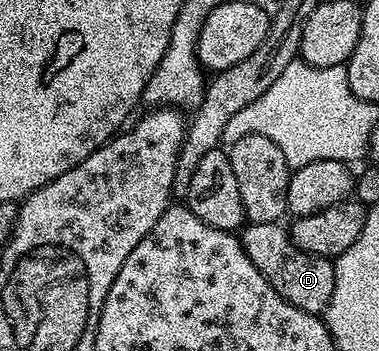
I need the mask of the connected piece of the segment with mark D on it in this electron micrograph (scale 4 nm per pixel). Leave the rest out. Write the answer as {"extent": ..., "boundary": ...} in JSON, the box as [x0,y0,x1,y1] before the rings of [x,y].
{"extent":[239,223,336,316],"boundary":[[[283,223],[248,224],[239,233],[240,244],[246,250],[250,262],[258,266],[258,274],[298,310],[306,310],[312,316],[320,316],[328,308],[330,294],[334,294],[334,274],[336,265],[329,257],[313,256],[301,250]]]}

